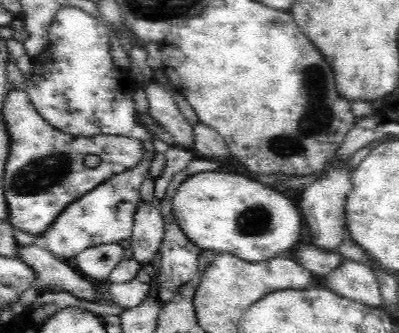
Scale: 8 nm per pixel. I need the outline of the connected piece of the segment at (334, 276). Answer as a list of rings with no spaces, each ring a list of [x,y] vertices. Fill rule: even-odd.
[[[343,260],[339,268],[325,276],[325,286],[334,293],[371,307],[382,304],[376,272],[369,265],[355,260]]]

